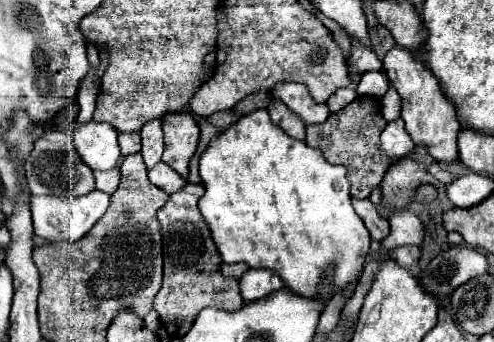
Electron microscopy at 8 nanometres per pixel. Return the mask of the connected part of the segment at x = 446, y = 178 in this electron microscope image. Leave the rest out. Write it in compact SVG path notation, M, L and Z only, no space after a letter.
M437 162L435 164L431 164L429 166L429 172L441 182L441 184L445 184L445 186L449 186L453 180L455 180L455 176L449 172L449 170L445 170L445 168L441 168Z

